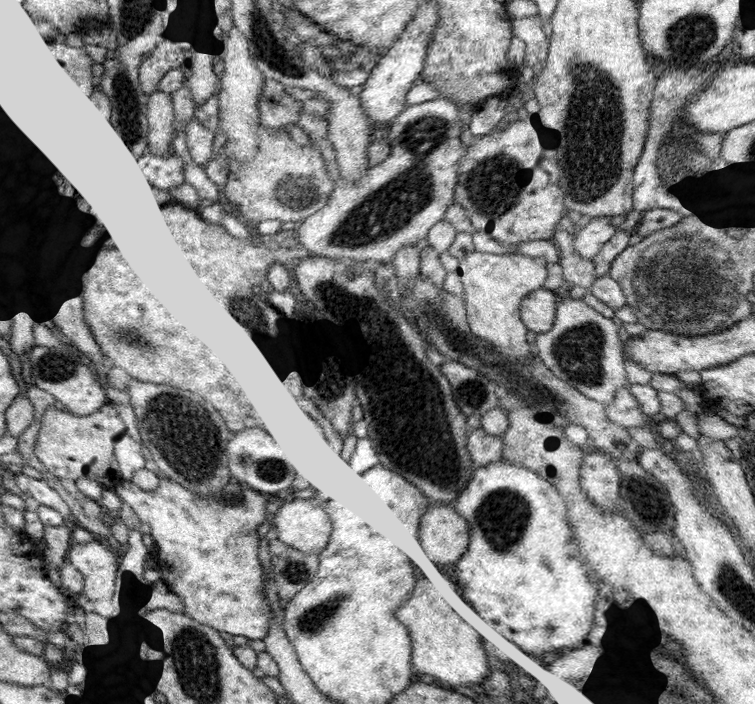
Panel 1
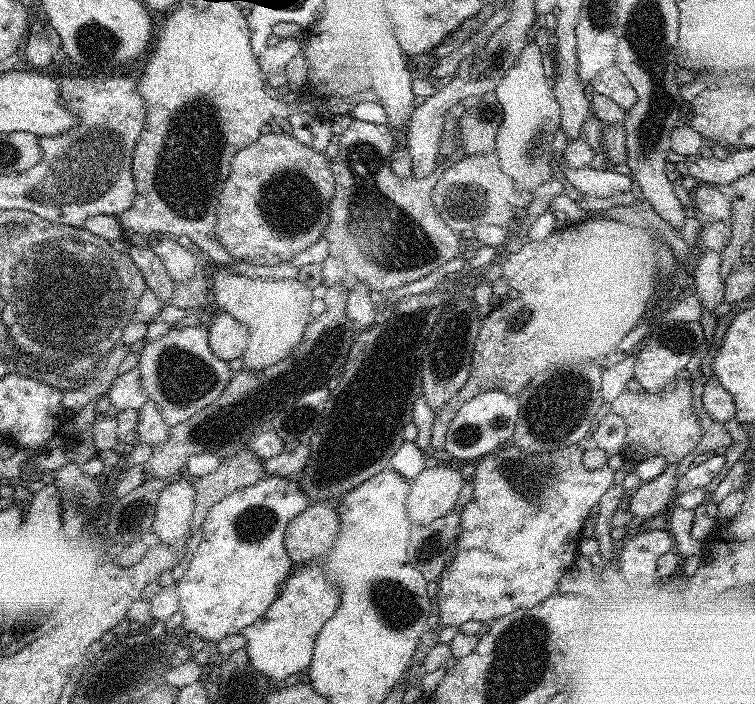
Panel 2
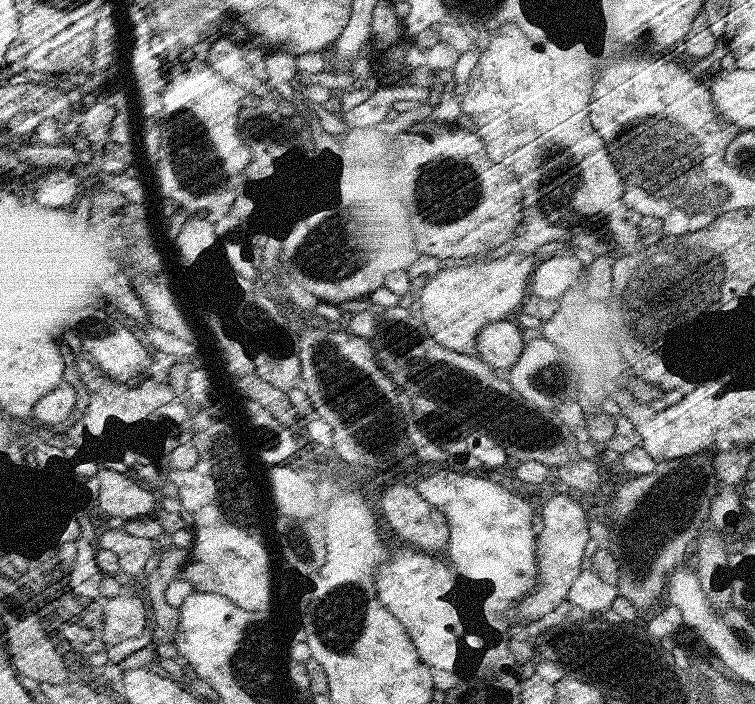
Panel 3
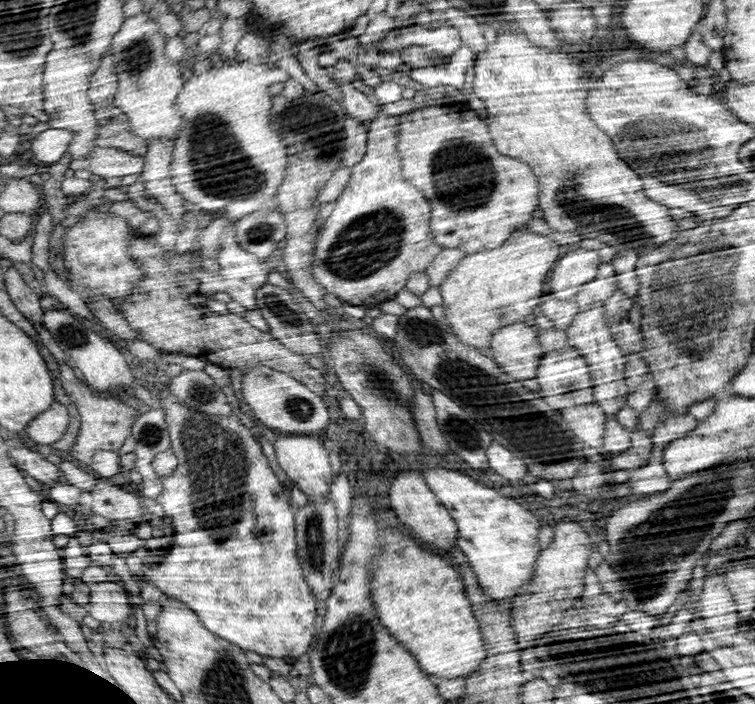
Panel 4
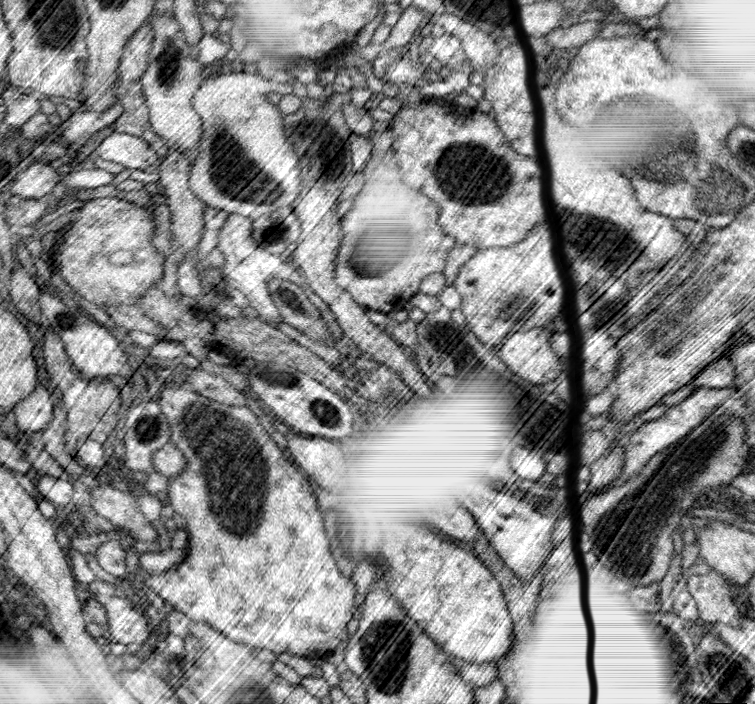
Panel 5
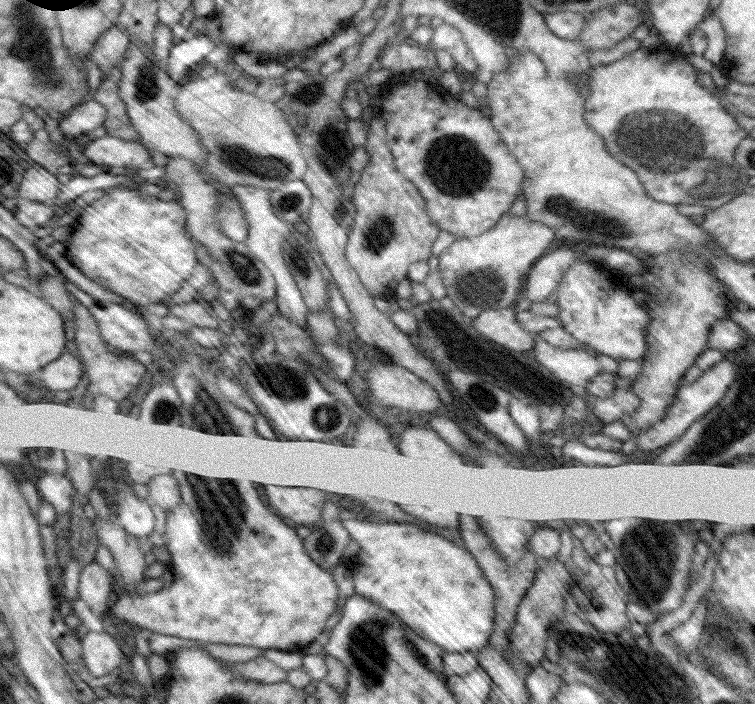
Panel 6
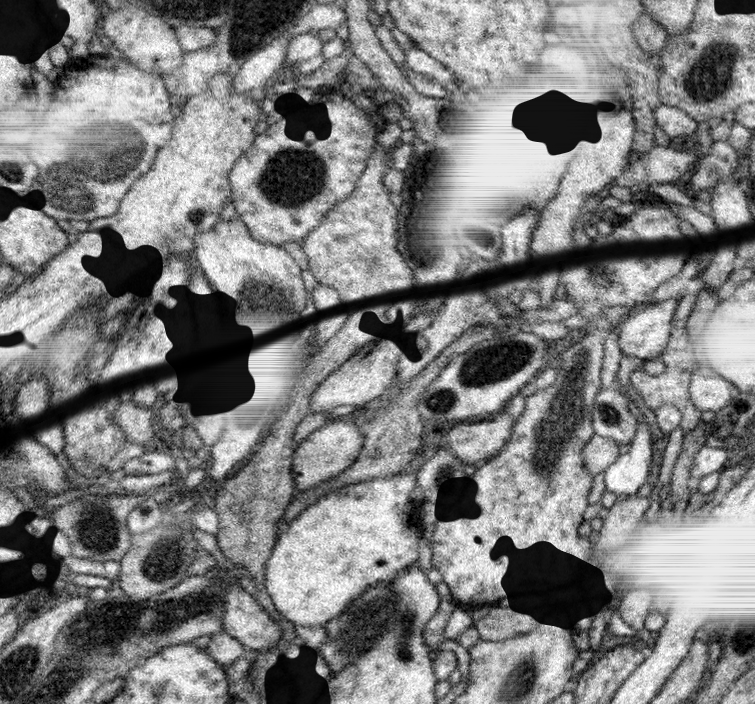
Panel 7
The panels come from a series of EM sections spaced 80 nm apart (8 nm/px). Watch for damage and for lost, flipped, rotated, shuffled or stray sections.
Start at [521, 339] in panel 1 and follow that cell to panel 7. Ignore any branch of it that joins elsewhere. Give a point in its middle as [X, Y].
[260, 291]

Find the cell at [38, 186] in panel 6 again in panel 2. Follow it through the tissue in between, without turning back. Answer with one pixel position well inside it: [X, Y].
[706, 198]

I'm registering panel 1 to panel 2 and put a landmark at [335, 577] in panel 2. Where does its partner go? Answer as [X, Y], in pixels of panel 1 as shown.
[397, 581]

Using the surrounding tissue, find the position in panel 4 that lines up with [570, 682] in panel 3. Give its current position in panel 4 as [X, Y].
[574, 691]

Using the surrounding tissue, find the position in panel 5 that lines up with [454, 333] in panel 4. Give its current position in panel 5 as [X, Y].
[469, 338]

